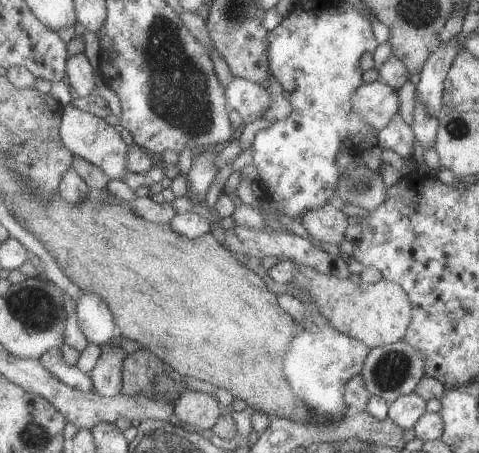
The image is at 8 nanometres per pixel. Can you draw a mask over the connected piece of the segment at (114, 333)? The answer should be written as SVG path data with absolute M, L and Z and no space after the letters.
M81 291L77 302L80 326L89 343L105 346L113 342L117 336L122 335L111 308L99 294Z

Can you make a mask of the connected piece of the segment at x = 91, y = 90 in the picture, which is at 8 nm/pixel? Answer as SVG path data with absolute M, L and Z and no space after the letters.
M85 54L69 56L67 66L67 82L75 89L79 97L87 97L95 94L97 86L97 70L93 69L93 64Z

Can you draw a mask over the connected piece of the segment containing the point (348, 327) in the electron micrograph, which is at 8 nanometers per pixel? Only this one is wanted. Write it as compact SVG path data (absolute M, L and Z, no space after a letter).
M305 265L299 266L299 274L290 285L308 292L312 299L311 305L323 312L331 326L351 338L365 342L371 349L404 340L412 325L412 300L397 282L381 279L377 284L353 284L349 278L341 280Z

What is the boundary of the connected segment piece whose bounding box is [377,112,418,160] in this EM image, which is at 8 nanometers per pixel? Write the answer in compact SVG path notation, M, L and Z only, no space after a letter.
M397 112L393 122L378 133L378 144L385 151L394 151L405 160L413 159L413 151L417 138L412 126L403 120L403 116Z

